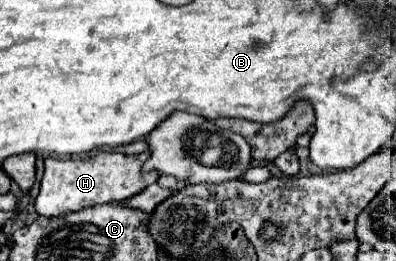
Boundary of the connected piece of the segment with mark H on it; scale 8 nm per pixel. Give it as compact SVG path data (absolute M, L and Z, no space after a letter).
M102 151L96 157L86 159L46 159L46 171L40 185L40 195L36 197L38 215L56 217L68 211L80 211L84 207L92 207L98 203L120 203L128 197L140 193L148 185L156 183L160 173L150 171L142 173L142 165L148 159L148 153L140 155L124 155Z

